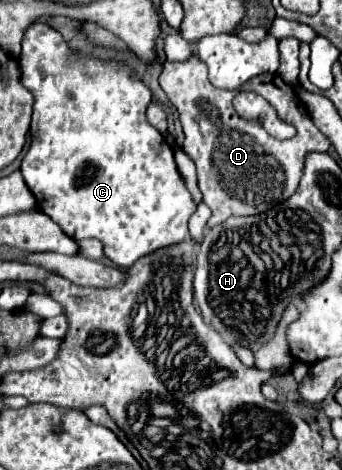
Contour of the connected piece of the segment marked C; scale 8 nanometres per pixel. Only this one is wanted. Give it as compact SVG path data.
M33 22L31 26L27 26L21 46L23 46L23 50L19 54L19 64L21 64L21 70L23 70L23 86L35 96L33 120L31 120L31 148L29 148L29 152L25 154L25 158L21 162L21 174L27 182L27 186L31 188L33 196L37 198L39 210L43 214L49 214L49 218L53 222L57 222L61 226L61 230L67 236L71 236L73 240L83 240L83 238L101 240L105 256L121 268L133 266L139 258L147 256L147 254L151 254L159 248L167 248L167 246L175 246L175 244L183 242L189 236L187 222L189 222L191 214L197 210L197 204L191 200L191 194L189 194L187 186L183 186L183 178L181 178L181 174L177 172L177 166L175 166L173 148L165 142L165 138L145 118L145 108L151 102L151 90L137 76L135 68L131 68L129 64L125 64L121 60L103 60L103 58L97 58L97 56L87 54L87 52L71 50L71 46L63 40L63 36L55 28L51 28L49 24L43 24L43 22Z

